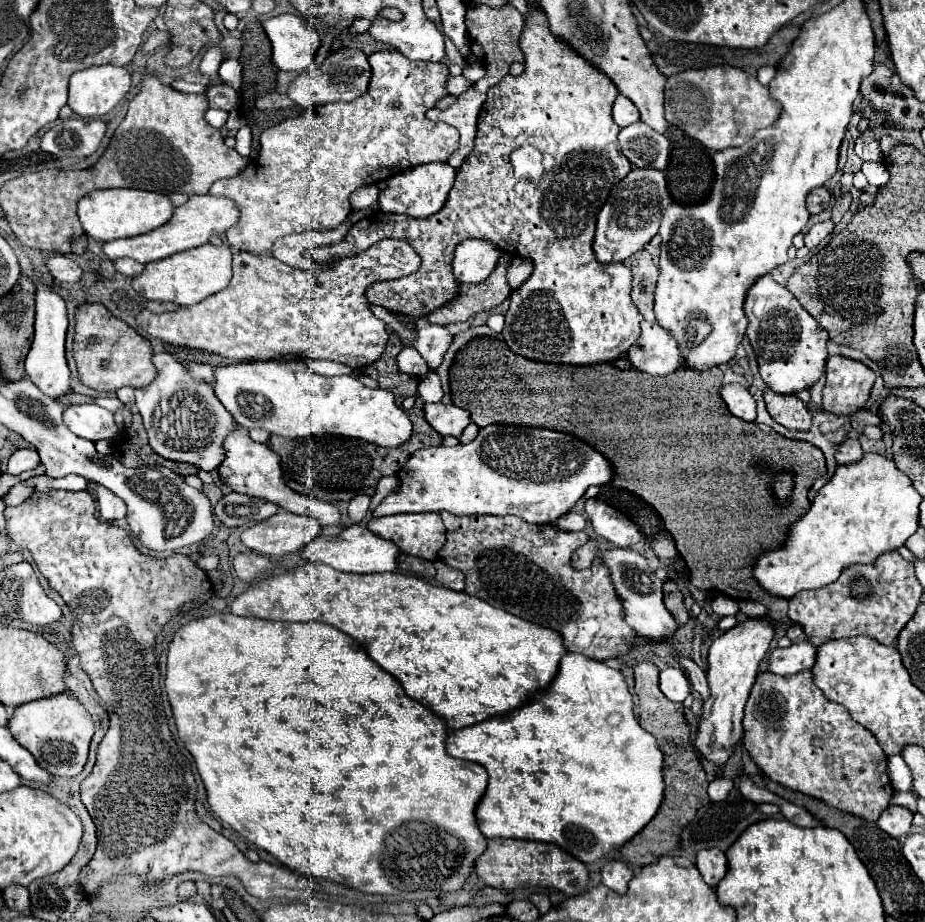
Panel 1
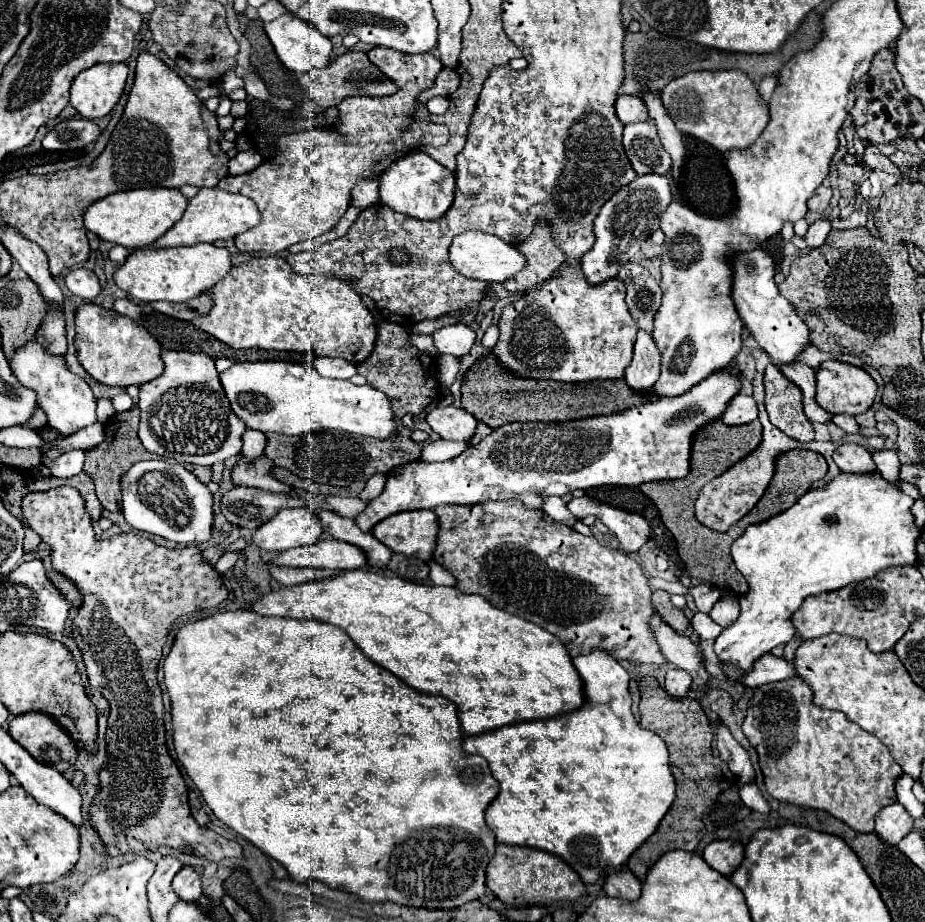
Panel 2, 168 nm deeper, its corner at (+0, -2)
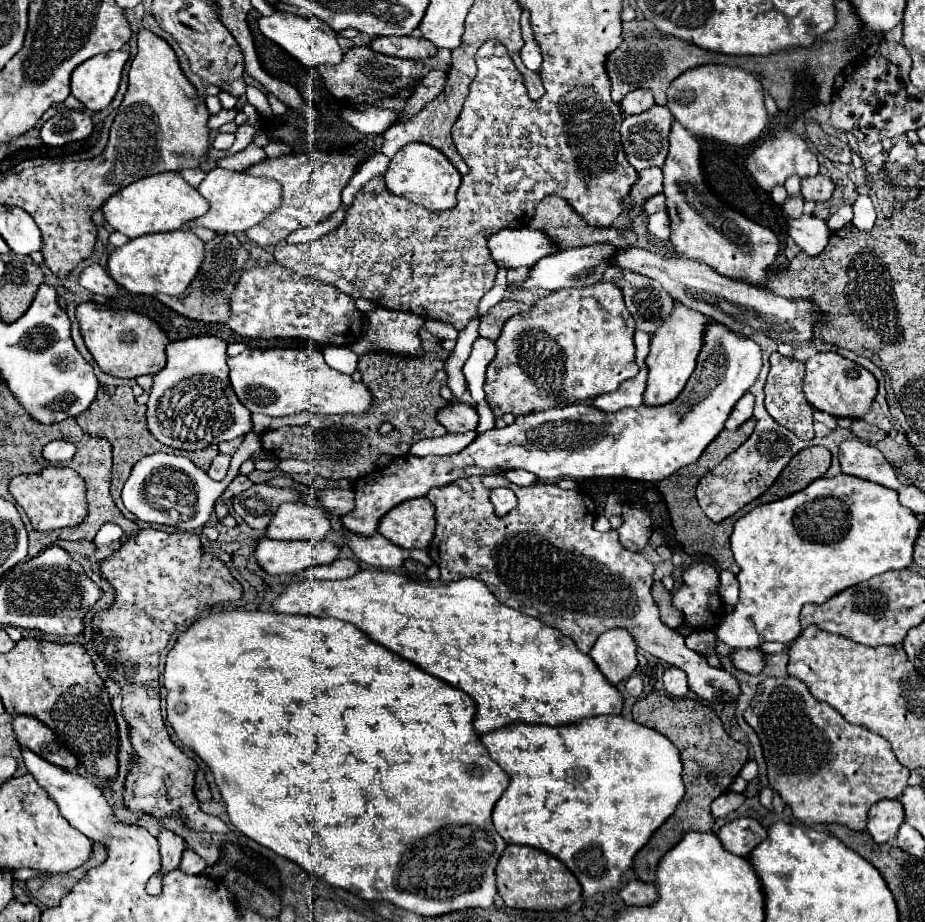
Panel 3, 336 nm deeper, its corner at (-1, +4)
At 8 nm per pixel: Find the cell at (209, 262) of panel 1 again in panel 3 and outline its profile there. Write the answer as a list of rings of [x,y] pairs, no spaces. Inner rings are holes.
[[[192,230],[146,234],[116,248],[108,258],[110,276],[132,294],[182,296],[204,260],[204,242]]]

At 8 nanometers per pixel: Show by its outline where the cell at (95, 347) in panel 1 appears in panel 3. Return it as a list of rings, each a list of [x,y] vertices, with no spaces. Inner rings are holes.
[[[86,302],[76,308],[82,338],[102,372],[116,378],[136,378],[156,374],[166,366],[168,336],[144,314],[130,310],[110,310],[96,302]]]

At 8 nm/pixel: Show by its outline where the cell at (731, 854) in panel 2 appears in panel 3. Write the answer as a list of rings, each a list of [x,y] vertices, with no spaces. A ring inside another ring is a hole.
[[[740,818],[740,820],[724,824],[716,832],[716,836],[724,850],[746,858],[766,838],[766,830],[762,828],[762,824],[758,820]]]

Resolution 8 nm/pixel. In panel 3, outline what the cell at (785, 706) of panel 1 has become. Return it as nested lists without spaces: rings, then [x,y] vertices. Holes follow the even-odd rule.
[[[784,676],[762,680],[756,696],[744,712],[744,720],[754,728],[762,742],[770,786],[804,824],[838,822],[850,826],[852,830],[864,830],[870,806],[884,798],[898,798],[898,794],[902,794],[908,786],[908,770],[898,762],[884,738],[870,734],[870,730],[862,726],[848,724],[832,706],[816,700],[808,686],[798,678]]]

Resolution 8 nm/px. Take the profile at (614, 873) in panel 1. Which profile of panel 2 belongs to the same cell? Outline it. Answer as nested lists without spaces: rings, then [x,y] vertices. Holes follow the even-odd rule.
[[[615,872],[607,878],[605,882],[605,894],[611,898],[621,898],[621,900],[629,900],[635,902],[641,896],[641,882],[637,882],[637,878],[631,872]]]

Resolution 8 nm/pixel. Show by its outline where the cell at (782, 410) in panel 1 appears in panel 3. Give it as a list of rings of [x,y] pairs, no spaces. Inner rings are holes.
[[[774,352],[770,356],[768,382],[764,386],[766,410],[770,412],[770,416],[776,422],[780,422],[784,428],[790,428],[800,440],[812,440],[814,438],[814,428],[812,428],[812,410],[814,408],[804,398],[802,384],[804,384],[804,364],[798,362],[796,358],[784,358],[778,352]]]

